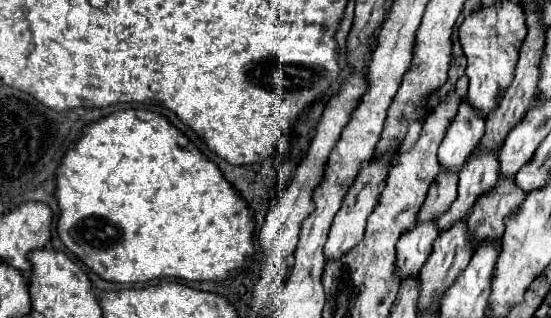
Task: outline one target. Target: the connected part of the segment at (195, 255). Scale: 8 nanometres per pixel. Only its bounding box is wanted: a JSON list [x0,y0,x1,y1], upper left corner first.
[58,110,256,282]

